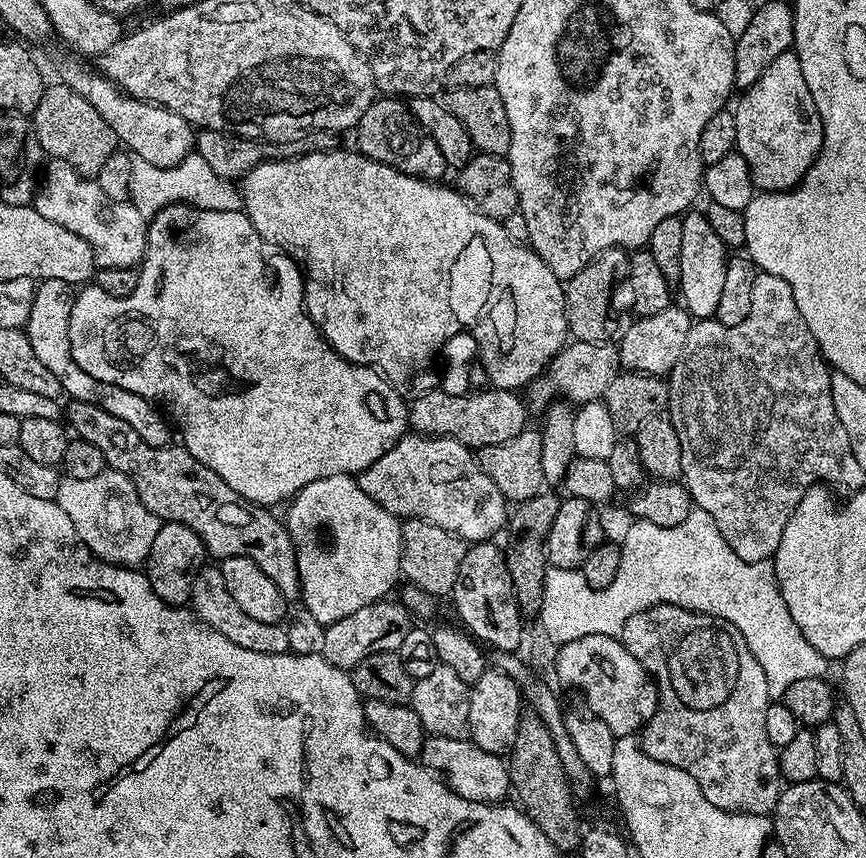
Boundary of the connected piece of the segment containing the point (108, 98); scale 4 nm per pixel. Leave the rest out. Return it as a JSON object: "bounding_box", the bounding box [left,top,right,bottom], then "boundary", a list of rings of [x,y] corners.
{"bounding_box":[59,58,195,167],"boundary":[[[72,58],[60,68],[59,83],[65,84],[76,94],[82,95],[94,110],[101,115],[110,130],[114,131],[117,141],[133,155],[143,158],[153,166],[172,167],[179,165],[195,147],[195,129],[181,115],[160,104],[152,104],[147,100],[134,99],[128,93],[121,91],[106,79],[95,67],[84,68],[85,61]]]}

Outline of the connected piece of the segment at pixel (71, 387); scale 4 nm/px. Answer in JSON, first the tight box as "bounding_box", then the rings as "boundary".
{"bounding_box":[26,280,174,447],"boundary":[[[42,280],[36,284],[34,306],[30,306],[30,318],[26,325],[34,355],[42,361],[42,366],[46,366],[46,370],[50,370],[50,374],[54,374],[54,378],[58,378],[58,382],[64,388],[65,397],[90,402],[106,410],[106,414],[114,414],[114,418],[122,418],[122,422],[130,422],[130,427],[137,432],[138,438],[142,438],[142,442],[150,446],[169,447],[173,443],[174,432],[165,413],[157,405],[130,390],[122,390],[122,386],[114,386],[110,382],[90,378],[90,374],[86,374],[86,370],[82,370],[82,366],[74,362],[70,354],[70,310],[73,299],[74,288],[71,284],[61,280]]]}

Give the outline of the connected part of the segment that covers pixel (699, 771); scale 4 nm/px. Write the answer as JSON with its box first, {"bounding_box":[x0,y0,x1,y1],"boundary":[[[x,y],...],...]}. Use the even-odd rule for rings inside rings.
{"bounding_box":[622,604,782,816],"boundary":[[[656,604],[624,623],[622,639],[630,654],[652,675],[660,694],[654,718],[648,720],[638,736],[644,753],[654,762],[686,770],[698,782],[704,797],[722,810],[759,816],[775,813],[782,791],[780,757],[770,738],[766,738],[766,710],[770,703],[766,674],[762,674],[758,658],[750,654],[746,638],[738,634],[735,626],[715,616],[673,604]]]}

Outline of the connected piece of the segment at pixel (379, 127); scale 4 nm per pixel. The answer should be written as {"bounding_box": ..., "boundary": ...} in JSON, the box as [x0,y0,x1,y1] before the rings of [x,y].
{"bounding_box":[354,94,449,182],"boundary":[[[387,94],[372,101],[372,104],[362,114],[354,129],[356,135],[355,147],[361,156],[374,162],[382,162],[394,170],[419,180],[440,182],[445,179],[444,172],[449,171],[442,150],[438,150],[438,142],[414,118],[411,107],[403,99]]]}

